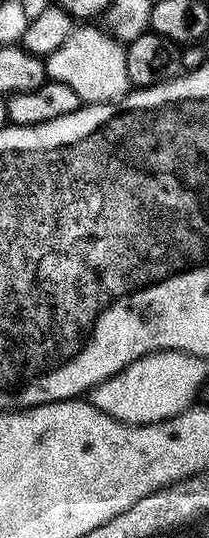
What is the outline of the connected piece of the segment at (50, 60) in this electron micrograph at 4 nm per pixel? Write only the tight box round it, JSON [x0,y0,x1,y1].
[45,26,132,104]

